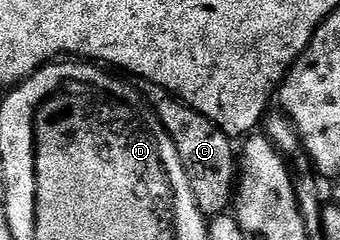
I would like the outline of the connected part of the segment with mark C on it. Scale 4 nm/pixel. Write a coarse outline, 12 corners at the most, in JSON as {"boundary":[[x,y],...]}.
{"boundary":[[154,83],[142,96],[176,145],[205,218],[229,212],[233,138]]}

